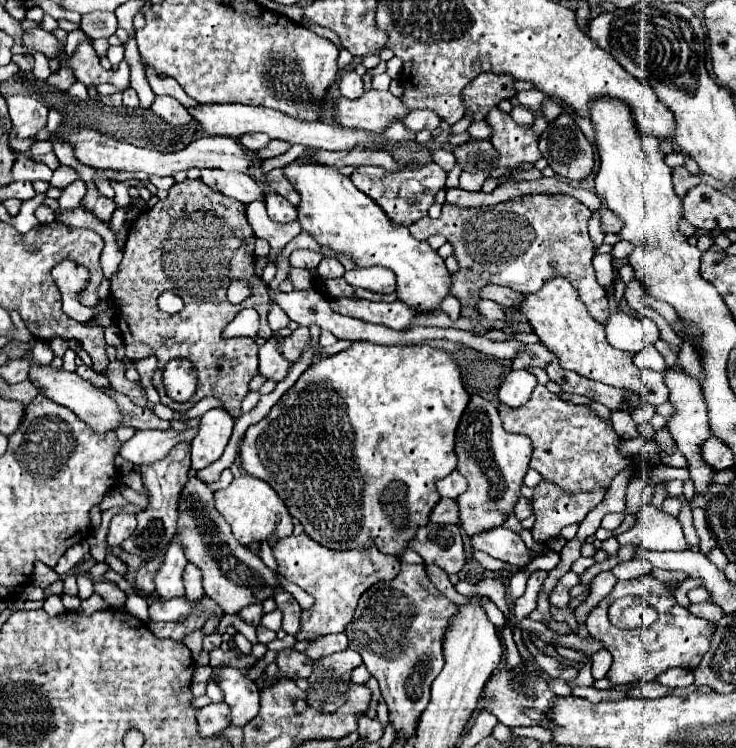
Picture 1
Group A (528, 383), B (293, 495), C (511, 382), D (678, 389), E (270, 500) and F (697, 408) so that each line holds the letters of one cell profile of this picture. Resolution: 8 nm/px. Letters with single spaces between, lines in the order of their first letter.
A C
B
D F
E

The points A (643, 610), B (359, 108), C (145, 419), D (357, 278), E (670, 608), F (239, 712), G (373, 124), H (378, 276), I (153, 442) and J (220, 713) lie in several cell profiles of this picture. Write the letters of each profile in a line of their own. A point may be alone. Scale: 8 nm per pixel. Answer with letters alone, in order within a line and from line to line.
A
B G
C
D H
E
F
I
J

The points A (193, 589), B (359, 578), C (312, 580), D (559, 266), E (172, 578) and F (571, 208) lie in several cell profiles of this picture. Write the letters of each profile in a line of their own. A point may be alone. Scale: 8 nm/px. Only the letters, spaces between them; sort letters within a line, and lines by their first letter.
A
B C
D F
E

